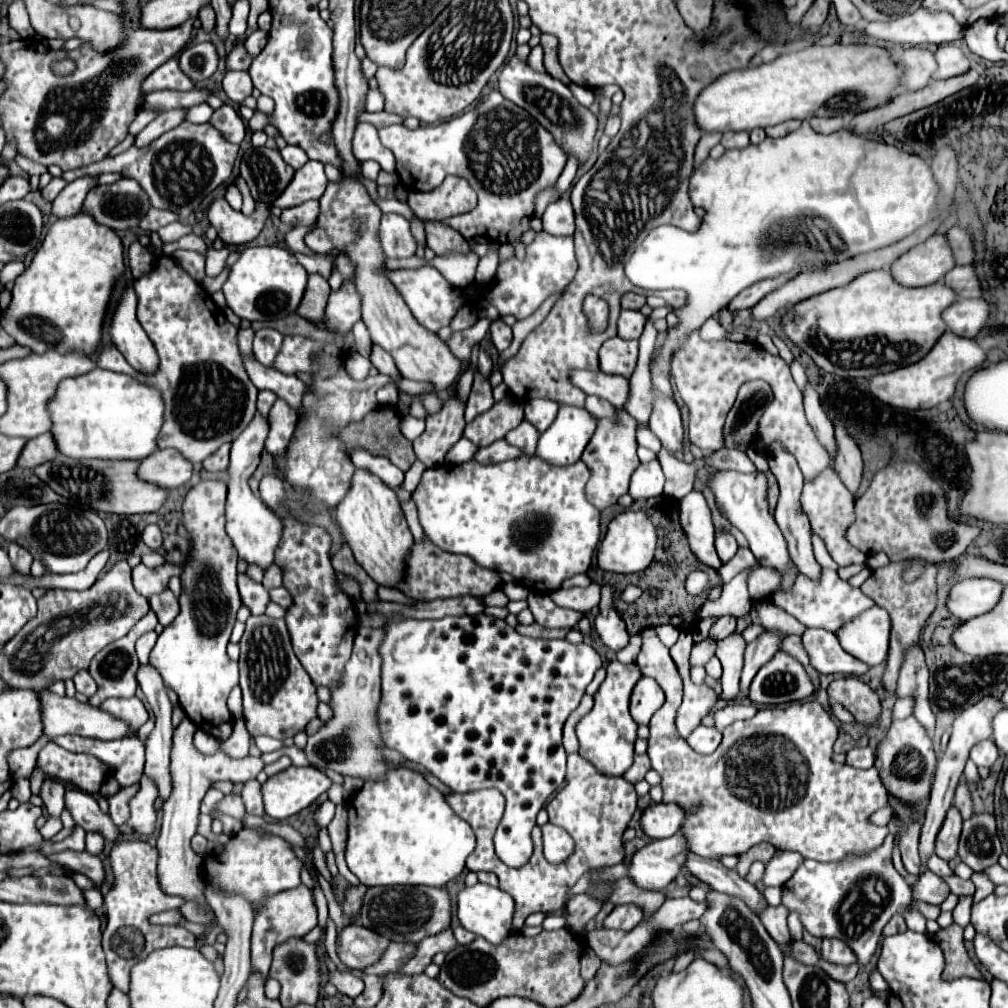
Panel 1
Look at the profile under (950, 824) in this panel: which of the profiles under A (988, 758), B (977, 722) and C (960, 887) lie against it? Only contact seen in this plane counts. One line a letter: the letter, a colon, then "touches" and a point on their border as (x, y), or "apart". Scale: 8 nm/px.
A: apart
B: touches (940, 829)
C: apart

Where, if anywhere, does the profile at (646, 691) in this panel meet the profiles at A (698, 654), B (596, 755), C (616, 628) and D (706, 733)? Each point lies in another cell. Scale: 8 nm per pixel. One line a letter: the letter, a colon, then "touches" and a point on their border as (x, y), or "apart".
A: apart
B: touches (629, 703)
C: apart
D: apart

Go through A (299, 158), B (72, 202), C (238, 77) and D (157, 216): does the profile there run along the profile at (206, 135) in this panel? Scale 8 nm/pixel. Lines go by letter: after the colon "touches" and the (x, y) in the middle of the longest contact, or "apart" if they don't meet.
A: apart
B: touches (83, 176)
C: apart
D: touches (168, 210)

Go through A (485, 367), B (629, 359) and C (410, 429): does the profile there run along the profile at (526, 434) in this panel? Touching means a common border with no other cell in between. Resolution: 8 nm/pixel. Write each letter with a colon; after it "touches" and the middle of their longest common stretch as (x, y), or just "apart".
A: apart
B: apart
C: apart

